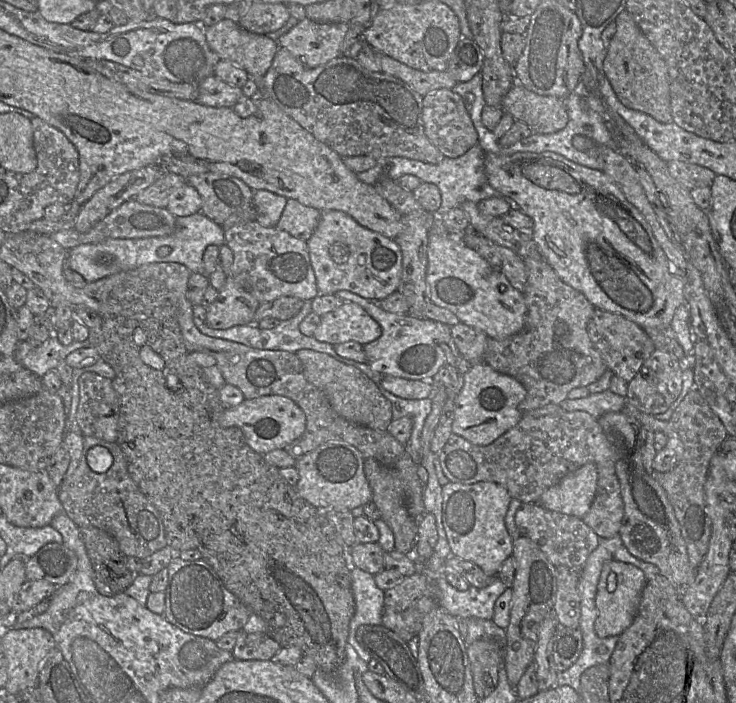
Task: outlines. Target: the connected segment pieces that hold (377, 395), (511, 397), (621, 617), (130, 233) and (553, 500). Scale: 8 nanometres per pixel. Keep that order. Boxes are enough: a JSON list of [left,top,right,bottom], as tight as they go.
[[296,349,393,430],[452,362,526,445],[594,560,645,637],[50,198,176,250],[539,463,598,518]]

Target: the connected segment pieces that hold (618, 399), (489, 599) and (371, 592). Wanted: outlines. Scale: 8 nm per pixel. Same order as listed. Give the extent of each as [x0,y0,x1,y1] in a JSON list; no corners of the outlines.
[[559,390,626,419],[435,569,506,620],[348,567,384,663]]

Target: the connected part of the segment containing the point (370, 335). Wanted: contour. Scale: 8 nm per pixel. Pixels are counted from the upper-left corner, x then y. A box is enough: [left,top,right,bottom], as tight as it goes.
[313,302,381,346]

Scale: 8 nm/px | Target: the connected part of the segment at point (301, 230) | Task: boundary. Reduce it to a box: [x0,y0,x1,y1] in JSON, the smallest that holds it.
[276,198,321,241]

